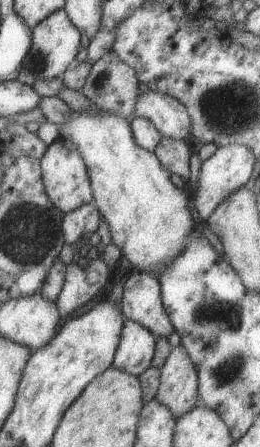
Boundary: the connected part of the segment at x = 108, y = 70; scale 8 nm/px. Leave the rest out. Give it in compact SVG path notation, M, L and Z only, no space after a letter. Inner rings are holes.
M114 50L102 54L102 57L92 64L86 84L81 89L82 94L94 103L99 110L106 113L116 113L118 117L130 121L130 117L134 118L134 109L138 105L138 97L142 95L139 89L139 79L136 77L134 68L124 63Z

